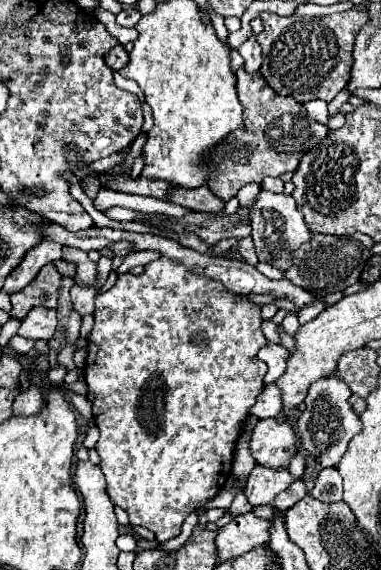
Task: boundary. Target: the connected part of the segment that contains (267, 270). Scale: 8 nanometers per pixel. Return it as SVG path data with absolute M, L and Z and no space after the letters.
M258 262L255 267L258 269L258 271L260 271L260 273L270 279L280 280L285 278L282 271L268 265L267 263Z

